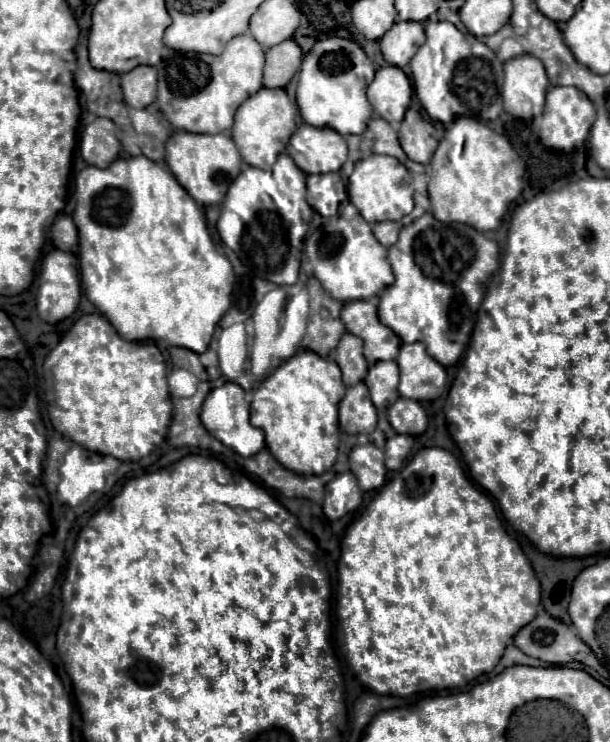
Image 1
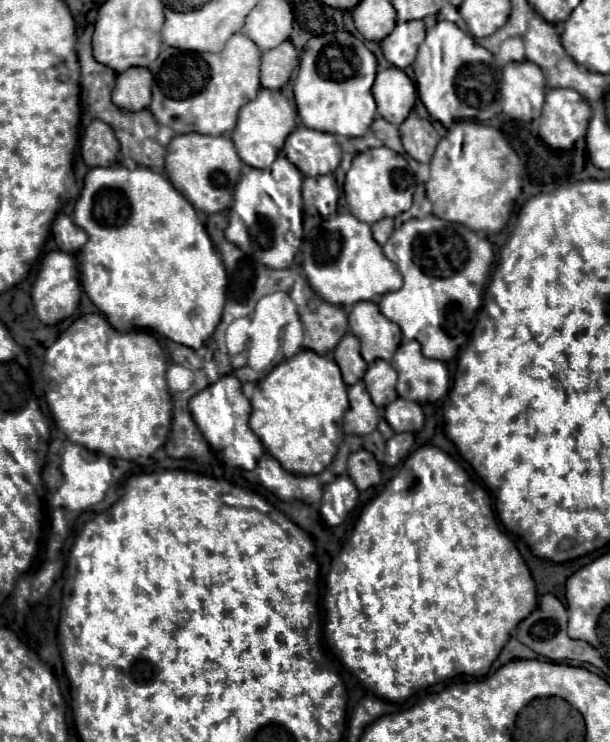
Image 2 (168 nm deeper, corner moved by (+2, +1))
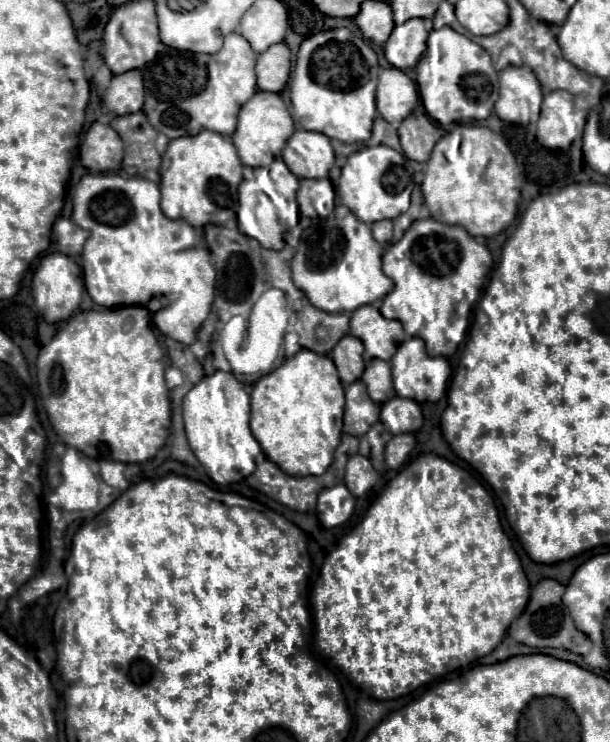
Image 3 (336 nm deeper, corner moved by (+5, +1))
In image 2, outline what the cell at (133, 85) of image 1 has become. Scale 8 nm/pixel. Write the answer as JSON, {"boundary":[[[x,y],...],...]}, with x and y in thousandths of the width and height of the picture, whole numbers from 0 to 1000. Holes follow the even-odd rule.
{"boundary":[[[213,90],[197,98],[184,123],[184,139],[207,150],[233,150],[246,142],[249,98],[239,90]]]}

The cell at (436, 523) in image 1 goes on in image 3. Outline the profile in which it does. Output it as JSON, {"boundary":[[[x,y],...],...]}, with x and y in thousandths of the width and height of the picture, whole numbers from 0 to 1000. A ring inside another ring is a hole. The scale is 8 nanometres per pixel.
{"boundary":[[[690,611],[634,651],[625,670],[605,683],[595,702],[556,729],[549,743],[536,748],[523,783],[516,786],[513,807],[520,810],[516,821],[523,821],[516,823],[516,840],[520,840],[516,867],[526,875],[526,880],[533,880],[543,888],[543,894],[562,902],[598,934],[605,934],[615,942],[631,945],[674,934],[677,923],[700,925],[734,911],[743,904],[764,902],[779,894],[785,895],[789,885],[802,883],[825,864],[828,850],[834,848],[838,837],[857,826],[867,810],[867,783],[861,778],[861,770],[854,764],[848,745],[841,743],[834,724],[825,718],[825,710],[818,705],[815,681],[805,664],[762,632],[743,627],[739,621],[720,613]]]}

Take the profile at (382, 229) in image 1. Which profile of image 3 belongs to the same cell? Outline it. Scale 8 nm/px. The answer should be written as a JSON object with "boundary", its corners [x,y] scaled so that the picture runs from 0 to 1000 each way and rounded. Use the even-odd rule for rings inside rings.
{"boundary":[[[618,298],[618,301],[608,303],[608,309],[611,309],[611,319],[615,319],[625,330],[638,327],[641,319],[644,319],[644,301],[641,301],[641,298]]]}

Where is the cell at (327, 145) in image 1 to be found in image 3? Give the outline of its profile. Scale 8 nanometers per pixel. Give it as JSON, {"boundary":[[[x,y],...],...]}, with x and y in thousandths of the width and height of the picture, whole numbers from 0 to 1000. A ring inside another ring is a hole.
{"boundary":[[[487,174],[464,198],[464,217],[490,241],[530,241],[549,222],[549,209],[539,185],[520,177]]]}

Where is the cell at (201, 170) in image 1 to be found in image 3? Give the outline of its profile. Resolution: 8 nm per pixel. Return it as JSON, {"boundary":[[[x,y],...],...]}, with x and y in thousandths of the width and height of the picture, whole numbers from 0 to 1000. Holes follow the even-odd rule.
{"boundary":[[[333,174],[323,182],[277,190],[261,233],[264,282],[277,295],[297,292],[316,306],[333,306],[339,301],[366,303],[375,295],[385,295],[389,252],[398,241],[398,222],[375,185]]]}

